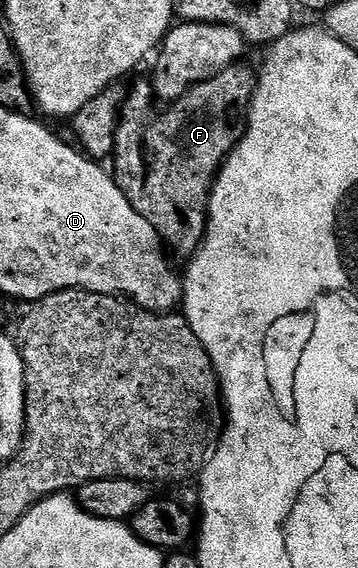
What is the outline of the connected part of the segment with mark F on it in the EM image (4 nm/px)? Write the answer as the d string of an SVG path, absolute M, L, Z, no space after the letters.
M237 63L226 67L218 75L198 83L186 91L177 101L167 106L165 113L156 113L152 106L154 90L151 80L140 81L128 89L124 110L120 112L120 122L116 128L116 148L110 158L110 169L118 187L126 199L158 231L161 241L173 254L191 258L195 253L208 227L208 197L221 165L232 149L244 137L244 126L248 124L248 107L256 90L257 74Z

